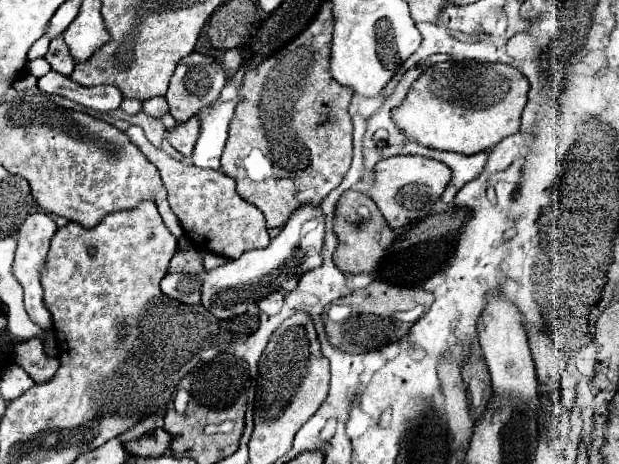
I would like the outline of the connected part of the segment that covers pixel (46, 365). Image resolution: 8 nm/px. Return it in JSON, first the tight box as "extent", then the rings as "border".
{"extent":[16,339,60,383],"border":[[[30,339],[16,345],[16,363],[28,371],[36,383],[46,383],[60,367],[58,357],[50,357],[44,351],[42,339]]]}

